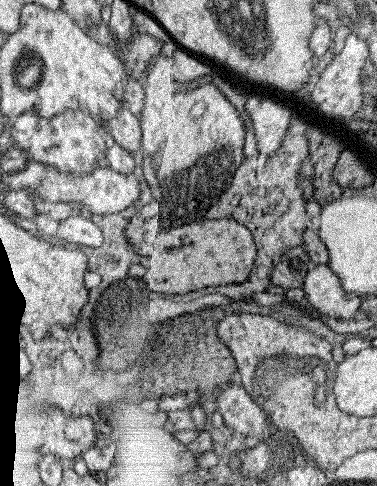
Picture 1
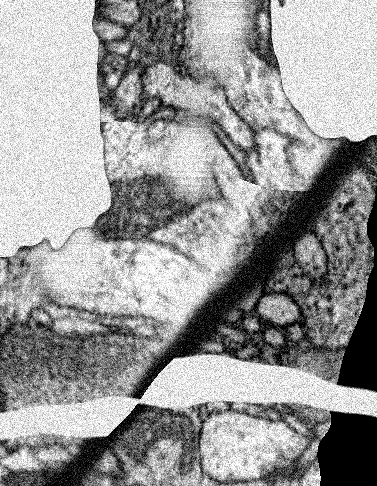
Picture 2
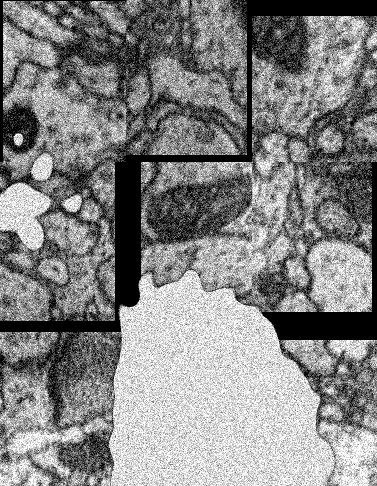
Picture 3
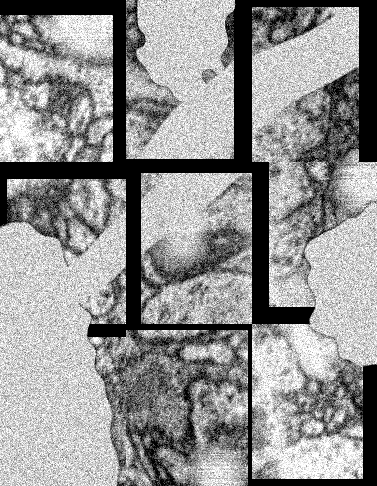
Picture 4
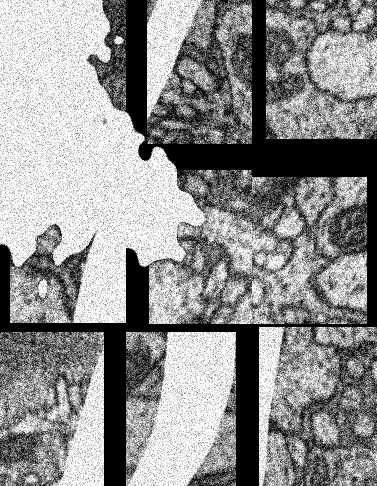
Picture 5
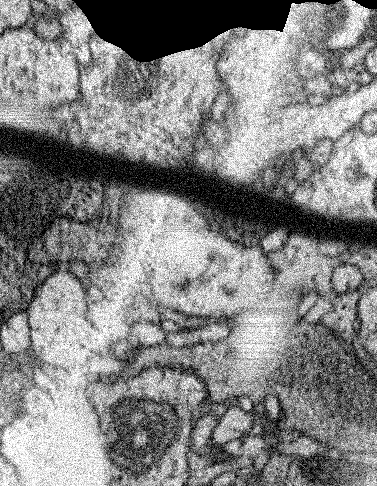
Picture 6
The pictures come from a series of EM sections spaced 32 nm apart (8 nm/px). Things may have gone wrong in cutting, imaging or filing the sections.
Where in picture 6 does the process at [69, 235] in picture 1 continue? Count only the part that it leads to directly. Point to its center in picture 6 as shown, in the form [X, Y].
[345, 278]

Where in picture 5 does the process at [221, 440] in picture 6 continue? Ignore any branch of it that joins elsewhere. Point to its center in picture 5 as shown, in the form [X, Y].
[188, 68]

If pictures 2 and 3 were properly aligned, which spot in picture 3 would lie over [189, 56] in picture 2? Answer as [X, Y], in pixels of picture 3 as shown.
[196, 53]

